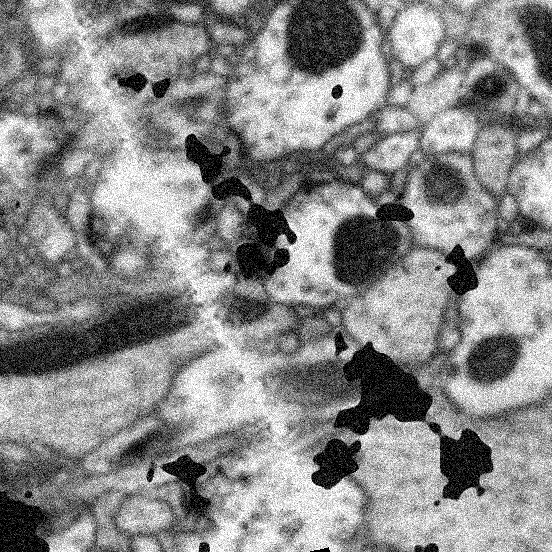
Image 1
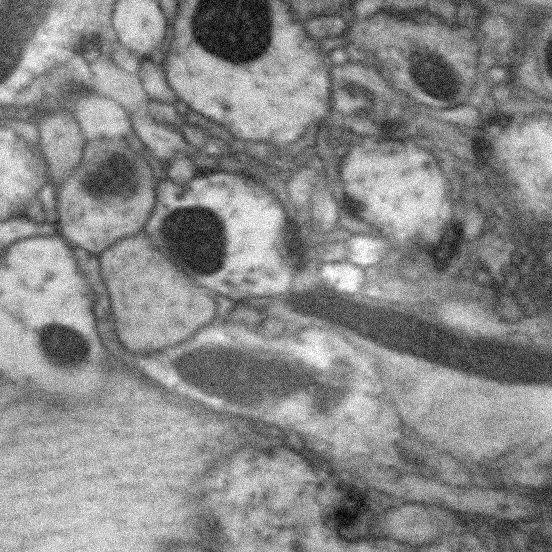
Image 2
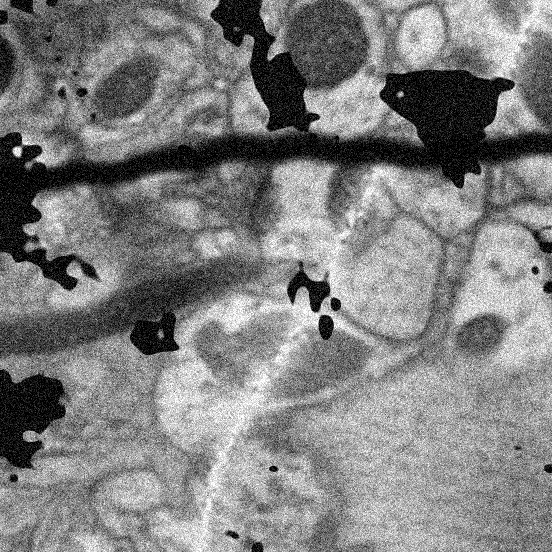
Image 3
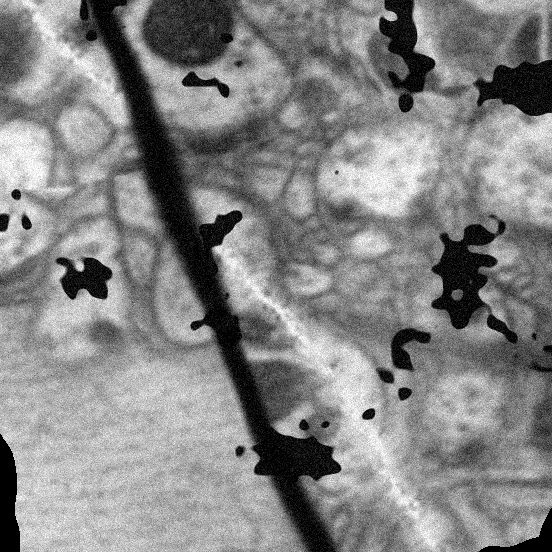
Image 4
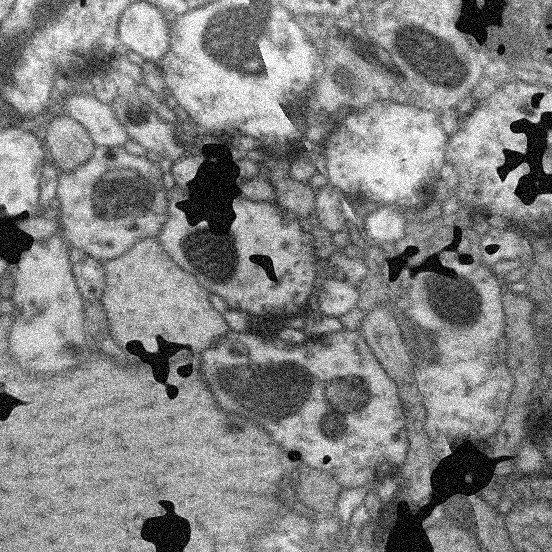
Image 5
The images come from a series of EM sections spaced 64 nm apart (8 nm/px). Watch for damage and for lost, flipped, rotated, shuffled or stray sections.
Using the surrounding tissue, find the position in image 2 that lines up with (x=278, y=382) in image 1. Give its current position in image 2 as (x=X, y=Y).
(x=274, y=372)

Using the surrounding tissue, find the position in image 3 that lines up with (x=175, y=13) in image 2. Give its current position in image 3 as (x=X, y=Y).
(x=384, y=32)

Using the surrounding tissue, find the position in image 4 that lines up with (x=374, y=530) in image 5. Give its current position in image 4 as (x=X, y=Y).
(x=357, y=533)

